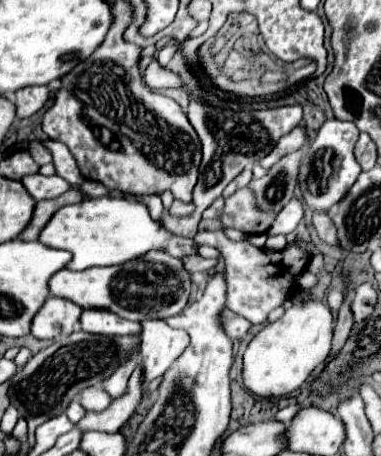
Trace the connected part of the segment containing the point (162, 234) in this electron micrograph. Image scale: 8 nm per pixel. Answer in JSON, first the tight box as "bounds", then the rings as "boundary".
{"bounds":[37,197,197,271],"boundary":[[[113,197],[83,199],[81,203],[61,207],[43,227],[37,241],[53,249],[69,251],[73,259],[67,263],[67,269],[75,271],[95,265],[123,265],[131,259],[145,255],[151,249],[165,249],[169,255],[177,259],[197,253],[197,245],[193,239],[177,237],[167,229],[159,227],[149,217],[149,211],[143,203]]]}

